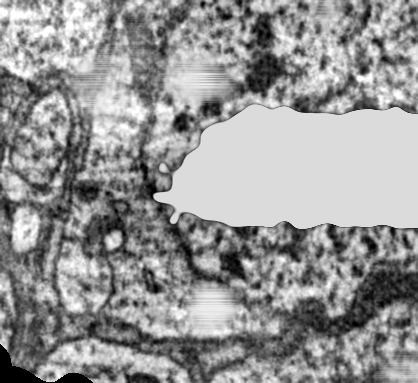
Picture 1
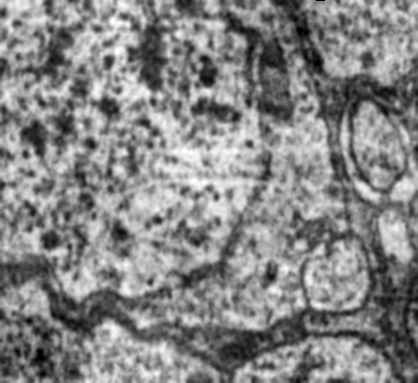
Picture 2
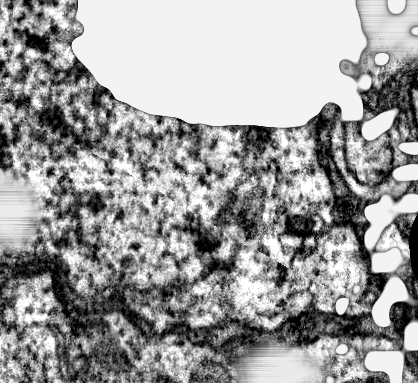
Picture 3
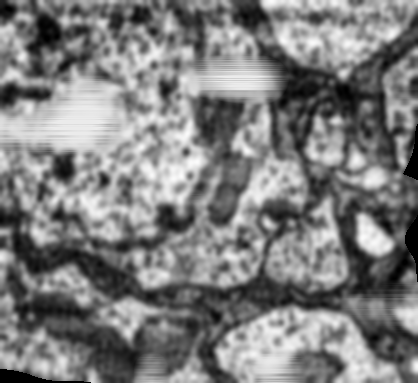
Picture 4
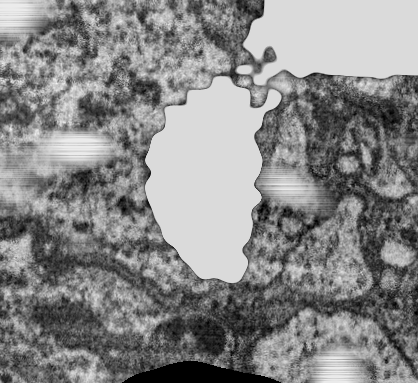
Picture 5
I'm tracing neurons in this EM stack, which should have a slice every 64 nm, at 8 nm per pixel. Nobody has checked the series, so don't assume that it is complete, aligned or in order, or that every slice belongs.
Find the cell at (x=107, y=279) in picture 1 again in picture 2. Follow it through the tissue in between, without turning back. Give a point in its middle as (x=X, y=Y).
(x=340, y=283)

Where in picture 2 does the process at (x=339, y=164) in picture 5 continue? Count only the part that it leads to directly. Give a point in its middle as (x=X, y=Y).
(x=376, y=147)

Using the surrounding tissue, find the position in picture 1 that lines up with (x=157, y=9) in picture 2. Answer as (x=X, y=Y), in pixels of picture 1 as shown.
(x=260, y=9)

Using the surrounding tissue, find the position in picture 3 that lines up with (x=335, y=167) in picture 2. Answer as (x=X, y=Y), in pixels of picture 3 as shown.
(x=325, y=162)

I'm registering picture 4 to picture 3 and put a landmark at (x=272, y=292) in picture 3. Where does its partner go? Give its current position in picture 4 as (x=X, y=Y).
(x=227, y=264)

